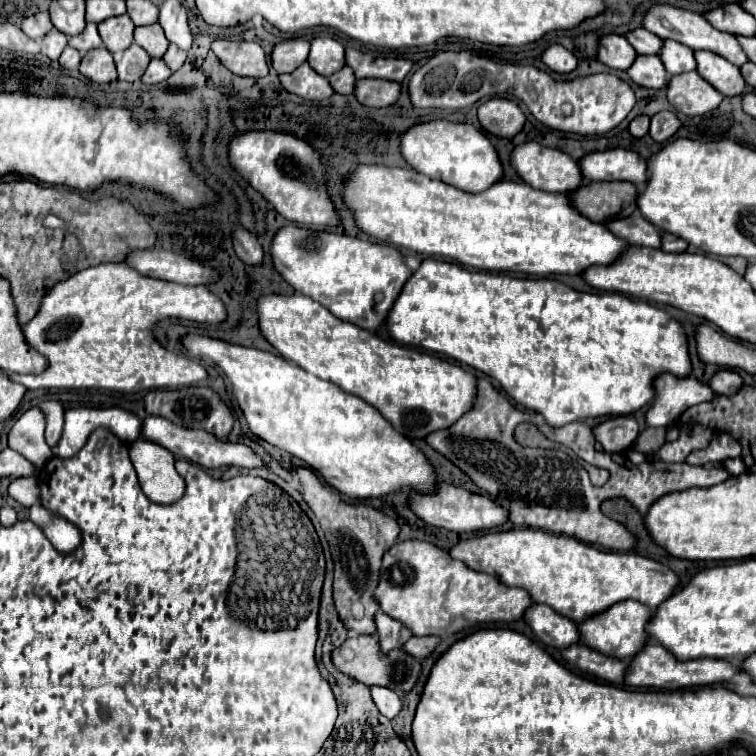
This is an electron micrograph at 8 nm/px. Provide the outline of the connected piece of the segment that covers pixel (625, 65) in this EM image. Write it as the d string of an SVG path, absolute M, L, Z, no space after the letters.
M607 35L601 39L599 61L605 63L607 67L617 69L617 71L627 71L635 59L637 59L637 51L629 45L625 37Z

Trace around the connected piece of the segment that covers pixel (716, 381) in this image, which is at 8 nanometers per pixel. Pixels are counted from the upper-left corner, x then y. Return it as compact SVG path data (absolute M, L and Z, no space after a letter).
M721 369L711 381L709 381L711 389L717 395L735 395L741 387L743 387L743 379L737 371L729 371L729 369Z

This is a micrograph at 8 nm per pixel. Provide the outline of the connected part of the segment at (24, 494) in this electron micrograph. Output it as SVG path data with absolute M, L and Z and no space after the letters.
M21 477L11 482L8 494L26 508L39 501L39 485L33 477Z

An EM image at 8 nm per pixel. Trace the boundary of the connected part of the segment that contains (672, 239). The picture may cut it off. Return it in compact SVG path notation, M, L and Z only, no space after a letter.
M663 233L665 235L665 243L663 243L663 251L667 251L667 253L683 253L685 249L687 249L687 241L685 239L679 239L679 237L675 237L675 235L671 235L671 233Z

